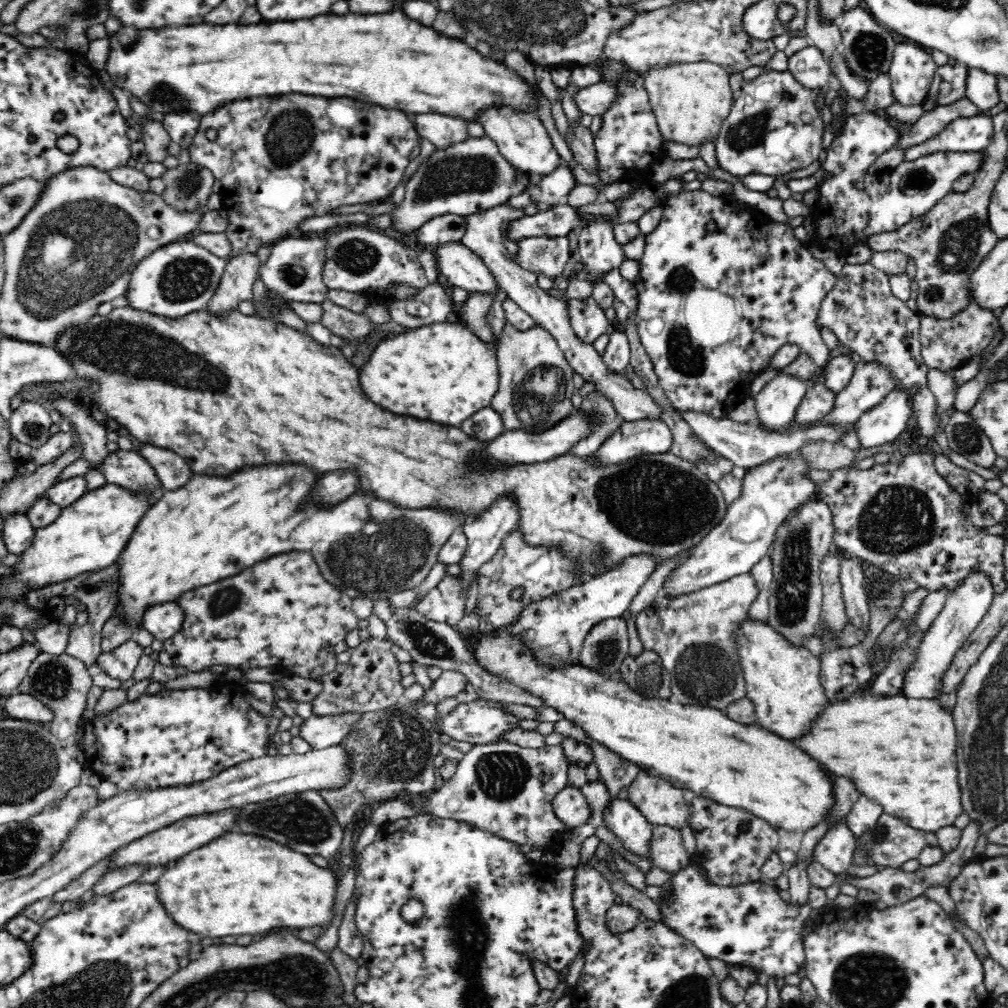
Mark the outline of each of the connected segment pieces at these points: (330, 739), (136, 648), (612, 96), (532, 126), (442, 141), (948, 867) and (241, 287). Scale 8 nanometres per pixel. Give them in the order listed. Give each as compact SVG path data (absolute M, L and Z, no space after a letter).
M356 712L338 714L338 716L313 715L300 726L300 737L308 742L313 750L323 750L347 740L352 726L362 720L363 715Z
M133 637L114 650L101 652L97 656L95 669L108 674L112 679L127 681L134 676L136 665L143 655L142 649L143 647Z
M601 80L598 84L578 89L575 94L575 103L581 114L602 114L616 100L617 90L613 84Z
M500 105L499 107L490 107L480 111L480 114L475 116L475 121L482 124L485 135L489 136L498 145L502 156L516 169L529 176L536 174L542 177L546 176L556 170L557 166L564 163L556 149L554 149L552 139L550 139L536 112L518 111L514 107Z
M442 113L418 114L410 117L419 137L430 141L435 148L446 150L468 138L466 119Z
M970 820L968 825L962 829L958 848L949 852L945 855L942 862L938 862L938 864L934 864L934 866L920 866L920 868L914 872L906 872L903 869L892 867L884 867L871 876L864 878L847 876L845 880L847 883L856 886L858 889L865 888L866 890L876 892L876 894L879 894L880 896L879 900L886 903L888 907L895 907L904 904L906 901L912 900L917 896L924 895L924 892L926 892L928 888L932 888L932 886L949 886L950 882L960 874L960 870L962 870L966 864L972 862L973 848L976 846L978 837L980 836L979 828L981 824L982 822Z
M238 254L227 262L216 294L206 309L214 315L237 308L242 300L252 299L252 288L259 275L260 258L257 254Z

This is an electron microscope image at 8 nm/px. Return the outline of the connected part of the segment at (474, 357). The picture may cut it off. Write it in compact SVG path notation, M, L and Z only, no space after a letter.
M457 318L447 322L420 326L380 342L368 362L360 368L360 386L364 394L378 406L404 416L432 420L446 426L460 426L468 416L490 407L499 385L496 345L482 343Z

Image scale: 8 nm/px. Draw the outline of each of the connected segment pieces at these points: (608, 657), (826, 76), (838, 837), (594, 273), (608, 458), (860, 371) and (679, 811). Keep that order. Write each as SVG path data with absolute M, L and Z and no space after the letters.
M612 617L592 625L582 643L579 654L579 664L586 665L591 670L599 670L607 676L620 674L620 665L628 655L628 626L622 617Z
M812 44L789 57L787 70L809 89L822 88L833 81L829 62L823 52Z
M840 821L828 829L822 838L809 846L814 860L838 876L853 864L856 837L847 822Z
M592 216L592 220L578 231L578 249L577 255L580 255L582 265L584 265L585 272L582 273L582 278L592 283L592 286L602 282L602 276L605 273L620 268L622 262L625 260L625 253L622 245L616 241L614 233L614 224L606 222L601 216Z
M662 420L625 421L593 454L596 467L621 464L638 454L660 454L672 446L671 428Z
M867 360L858 362L850 384L835 394L832 410L819 422L837 426L854 424L863 412L876 407L894 390L895 380L887 366Z
M642 770L627 787L627 799L650 825L671 826L679 831L690 825L689 802L682 789L672 786L668 780Z

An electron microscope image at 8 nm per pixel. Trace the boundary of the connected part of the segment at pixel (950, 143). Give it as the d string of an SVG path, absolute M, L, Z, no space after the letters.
M980 114L970 118L958 118L940 134L905 150L903 161L916 160L940 151L978 152L991 143L992 137L992 117Z

